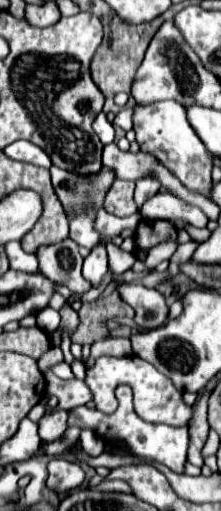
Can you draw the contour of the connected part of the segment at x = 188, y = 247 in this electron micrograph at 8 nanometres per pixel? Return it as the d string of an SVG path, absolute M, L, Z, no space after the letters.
M195 240L178 245L175 253L170 259L168 271L171 272L171 274L169 278L176 276L180 272L179 265L191 259L197 246L198 242Z

